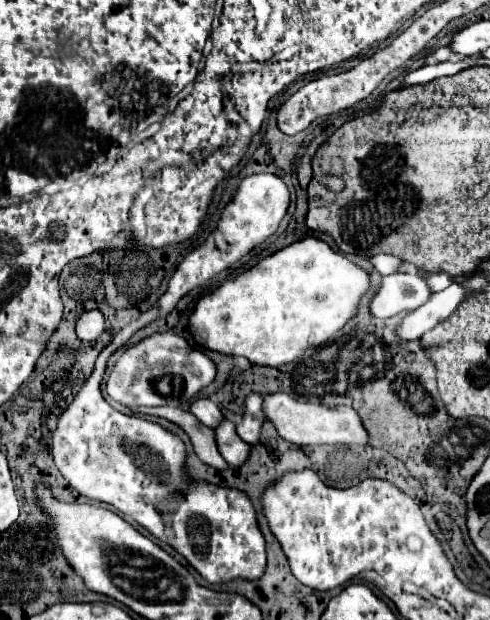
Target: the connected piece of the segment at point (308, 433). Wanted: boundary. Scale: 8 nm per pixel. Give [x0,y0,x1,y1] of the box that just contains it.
[263,393,369,445]

